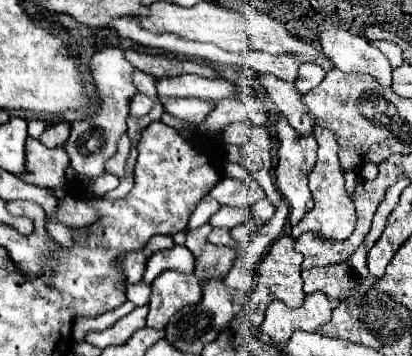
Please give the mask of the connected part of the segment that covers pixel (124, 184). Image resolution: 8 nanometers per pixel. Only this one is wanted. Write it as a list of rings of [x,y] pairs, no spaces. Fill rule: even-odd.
[[[132,147],[129,154],[129,158],[127,159],[126,162],[126,175],[124,178],[120,179],[118,187],[116,187],[116,189],[114,189],[112,193],[108,193],[108,195],[106,195],[108,199],[118,199],[118,197],[124,197],[124,195],[126,195],[126,193],[128,193],[128,191],[132,189],[132,185],[134,185],[133,170],[137,156],[138,156],[137,149],[135,147]]]

